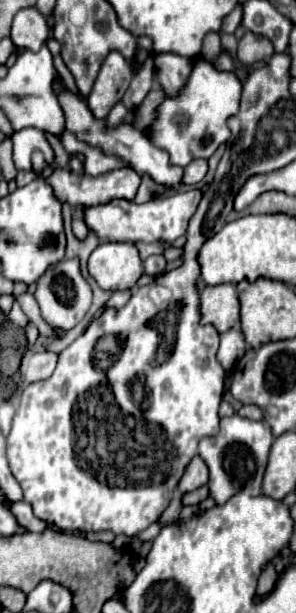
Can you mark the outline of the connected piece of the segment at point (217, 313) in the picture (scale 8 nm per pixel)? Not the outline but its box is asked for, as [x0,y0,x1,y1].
[200,284,240,332]

